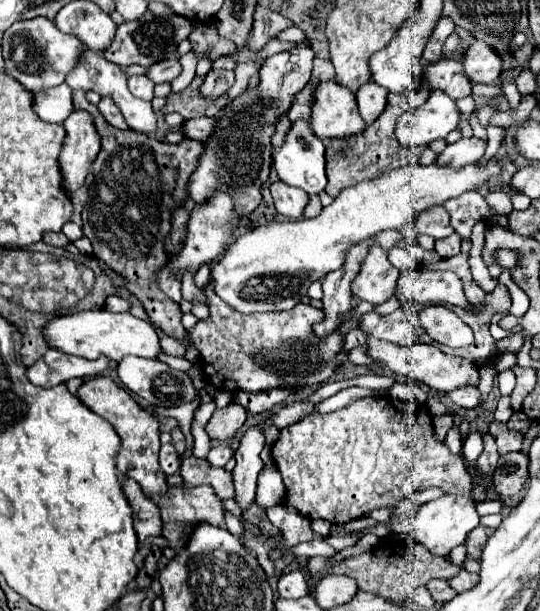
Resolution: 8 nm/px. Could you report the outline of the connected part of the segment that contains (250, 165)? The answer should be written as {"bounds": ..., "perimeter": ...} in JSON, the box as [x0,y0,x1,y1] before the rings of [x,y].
{"bounds":[189,43,315,217],"perimeter":[[[301,43],[295,49],[281,51],[269,57],[261,65],[261,85],[237,97],[237,101],[233,101],[233,107],[227,113],[221,113],[217,133],[205,143],[207,149],[201,155],[199,167],[195,169],[189,185],[191,201],[205,201],[213,195],[215,189],[227,189],[231,185],[231,191],[237,197],[237,211],[243,217],[247,217],[259,205],[259,189],[267,181],[271,171],[273,125],[277,117],[281,117],[281,113],[287,113],[289,105],[295,101],[295,95],[309,83],[313,59],[315,51],[311,49],[311,45]]]}

